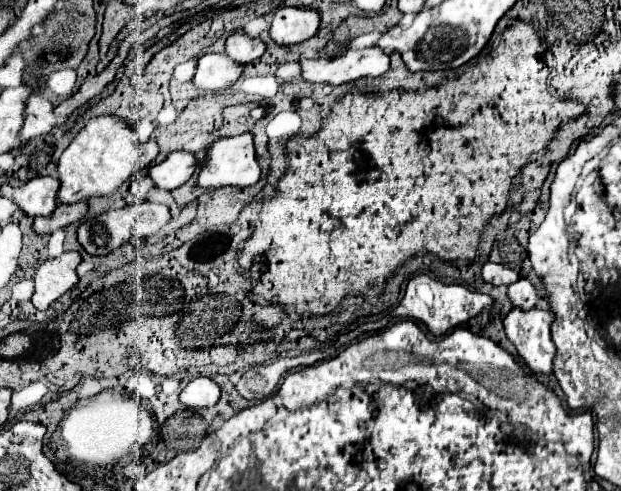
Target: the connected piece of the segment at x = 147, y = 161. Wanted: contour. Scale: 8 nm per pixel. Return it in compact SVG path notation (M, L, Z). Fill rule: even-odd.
M109 115L91 119L59 159L61 187L57 199L59 203L79 203L89 197L111 195L129 181L133 173L147 169L155 157L157 145L151 141L139 143L135 139L135 131L123 119Z

